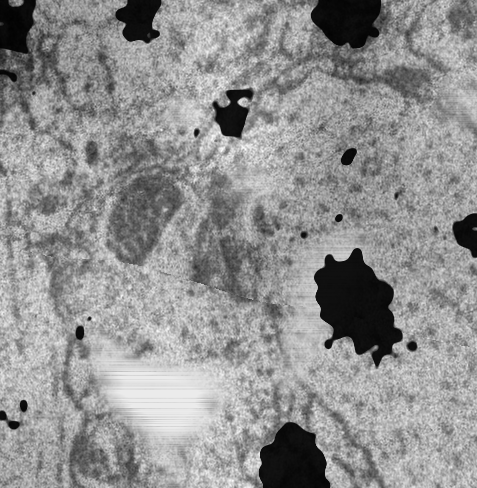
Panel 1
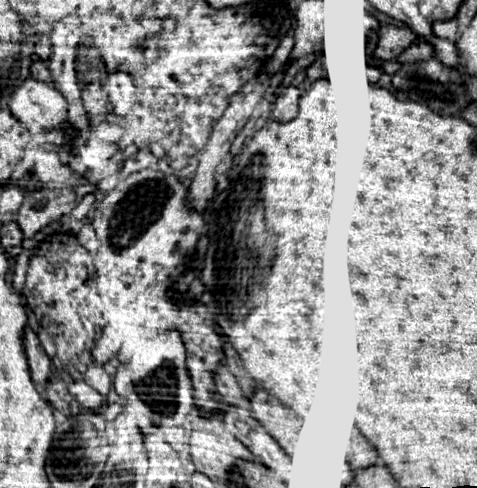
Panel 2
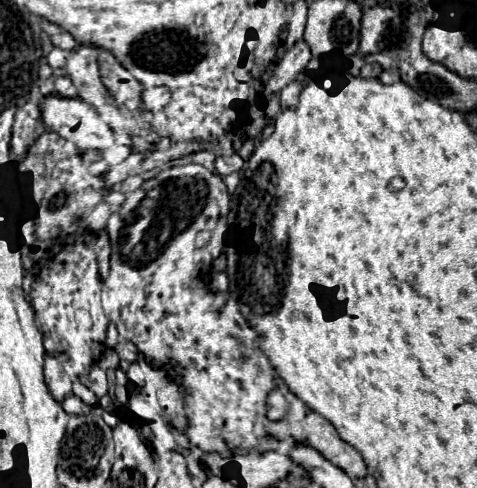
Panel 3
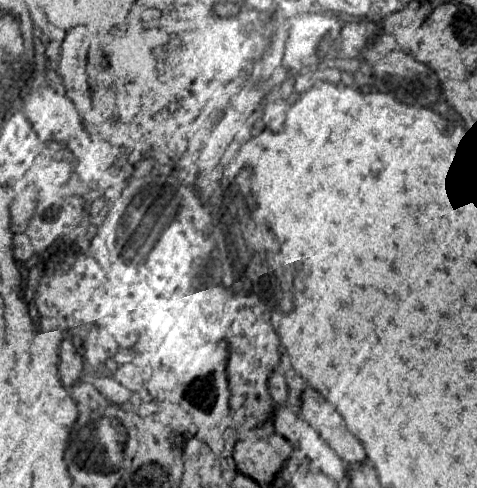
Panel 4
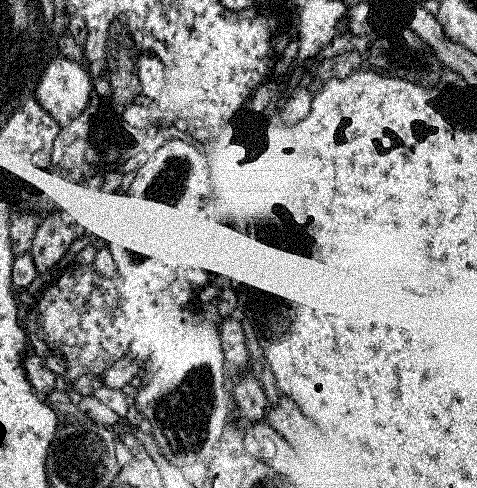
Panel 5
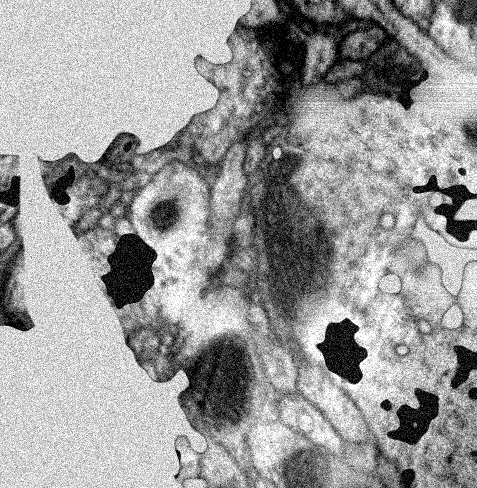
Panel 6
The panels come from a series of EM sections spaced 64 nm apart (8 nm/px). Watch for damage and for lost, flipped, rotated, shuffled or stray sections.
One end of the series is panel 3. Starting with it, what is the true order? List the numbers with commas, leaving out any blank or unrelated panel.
3, 1, 4, 2, 5, 6

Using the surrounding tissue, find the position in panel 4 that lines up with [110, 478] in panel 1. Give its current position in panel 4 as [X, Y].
[106, 471]

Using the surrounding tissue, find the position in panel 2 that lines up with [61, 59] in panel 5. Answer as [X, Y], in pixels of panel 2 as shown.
[27, 80]

